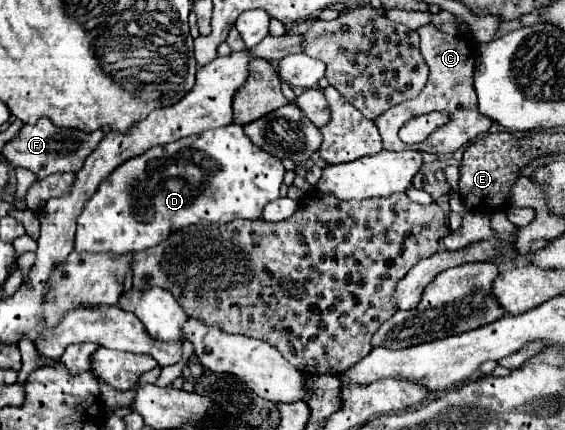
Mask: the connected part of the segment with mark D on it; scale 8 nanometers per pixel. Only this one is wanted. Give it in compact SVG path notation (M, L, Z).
M230 124L214 130L206 130L196 136L180 138L174 144L154 146L146 154L132 158L118 166L98 192L86 202L76 230L76 252L108 252L120 256L126 252L138 252L164 242L172 232L190 224L226 224L234 218L260 218L268 202L280 196L280 184L284 178L284 166L278 158L254 146L244 134L240 124Z

